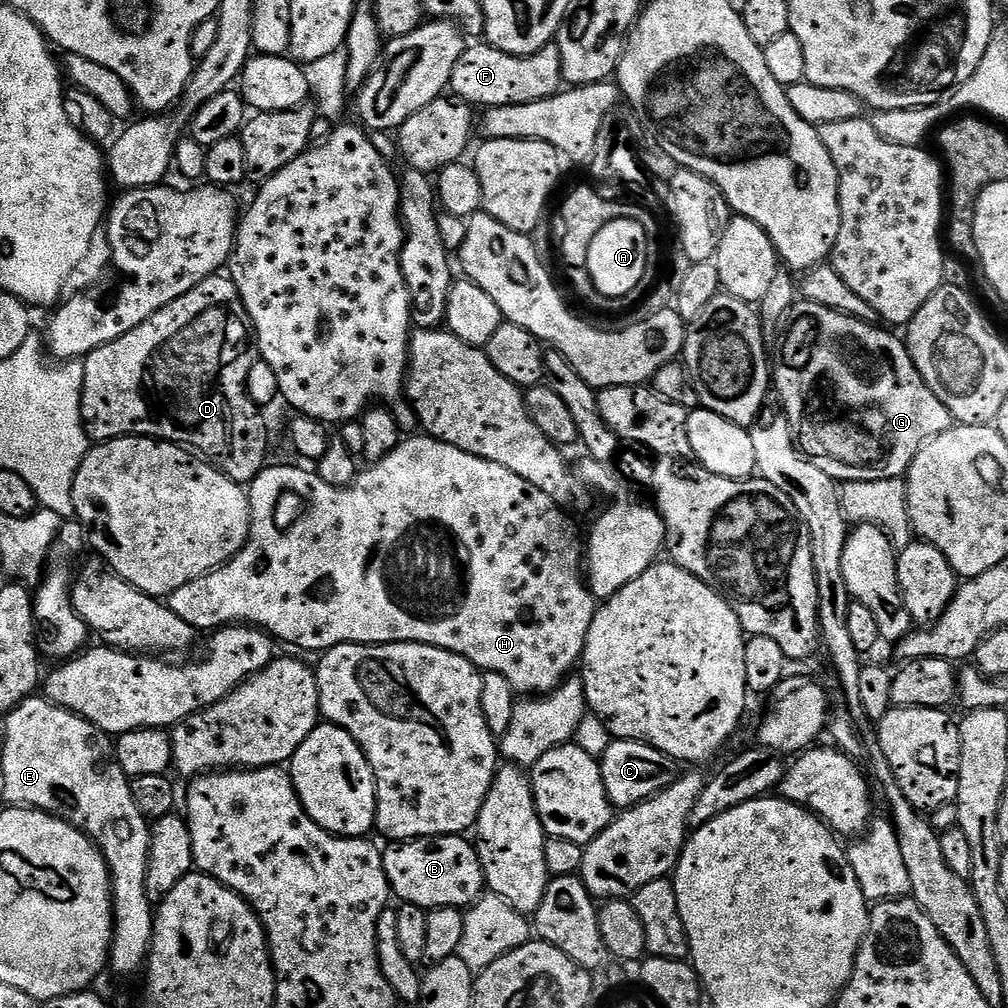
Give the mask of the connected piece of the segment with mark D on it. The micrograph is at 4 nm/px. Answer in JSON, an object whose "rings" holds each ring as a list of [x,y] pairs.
{"rings":[[[227,274],[207,276],[194,286],[194,290],[162,306],[162,310],[142,322],[142,326],[134,326],[130,334],[122,334],[122,338],[95,348],[90,355],[83,357],[84,385],[80,409],[84,428],[96,442],[116,440],[120,436],[150,436],[153,440],[179,444],[195,450],[235,484],[251,485],[253,478],[266,467],[267,460],[264,459],[268,456],[268,428],[260,417],[261,409],[248,393],[248,375],[253,359],[248,315],[238,294],[238,286],[234,286]]]}

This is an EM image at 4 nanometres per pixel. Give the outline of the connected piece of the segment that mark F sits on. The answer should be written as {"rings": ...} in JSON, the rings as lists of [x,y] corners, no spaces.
{"rings":[[[476,42],[468,46],[458,58],[453,70],[450,92],[453,97],[466,104],[486,109],[522,102],[538,102],[542,98],[555,96],[564,83],[562,58],[555,43],[547,44],[532,56],[515,56],[493,48],[487,42]]]}

